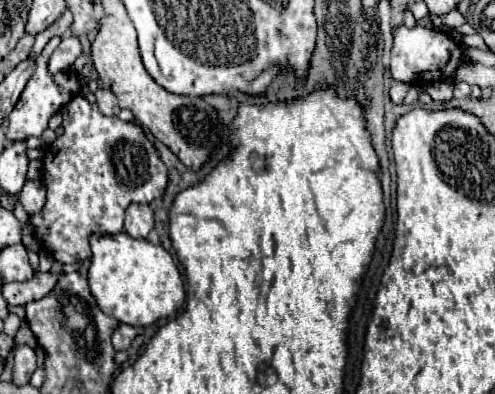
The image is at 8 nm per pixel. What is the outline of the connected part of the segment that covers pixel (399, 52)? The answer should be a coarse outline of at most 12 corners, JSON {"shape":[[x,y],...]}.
{"shape":[[393,30],[393,80],[425,86],[465,64],[445,32]]}

